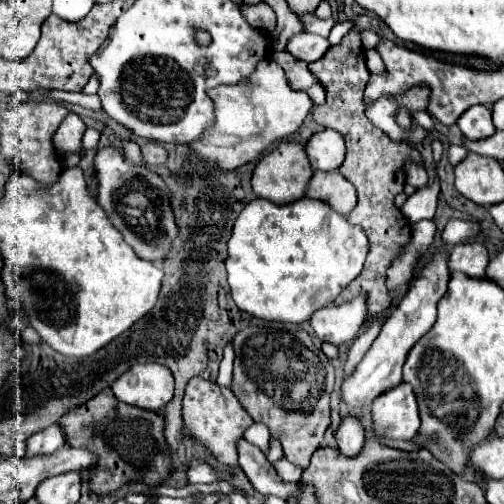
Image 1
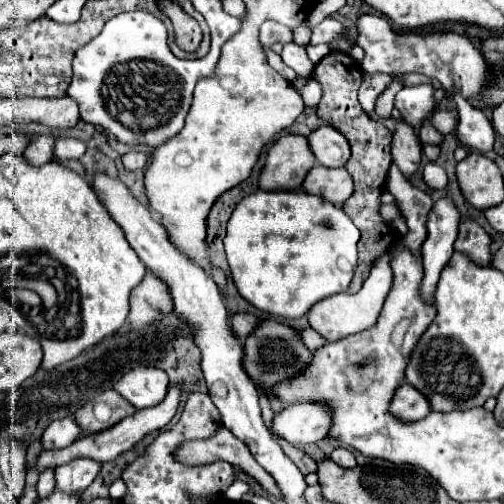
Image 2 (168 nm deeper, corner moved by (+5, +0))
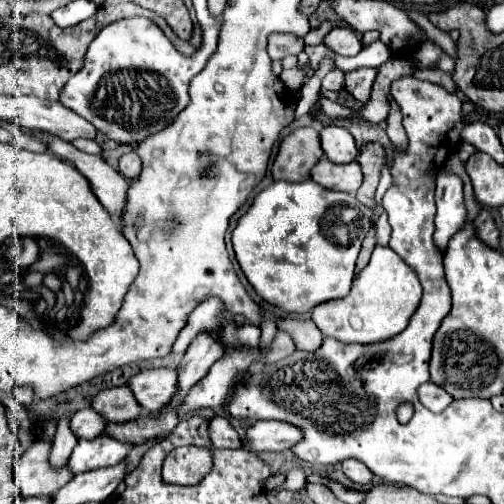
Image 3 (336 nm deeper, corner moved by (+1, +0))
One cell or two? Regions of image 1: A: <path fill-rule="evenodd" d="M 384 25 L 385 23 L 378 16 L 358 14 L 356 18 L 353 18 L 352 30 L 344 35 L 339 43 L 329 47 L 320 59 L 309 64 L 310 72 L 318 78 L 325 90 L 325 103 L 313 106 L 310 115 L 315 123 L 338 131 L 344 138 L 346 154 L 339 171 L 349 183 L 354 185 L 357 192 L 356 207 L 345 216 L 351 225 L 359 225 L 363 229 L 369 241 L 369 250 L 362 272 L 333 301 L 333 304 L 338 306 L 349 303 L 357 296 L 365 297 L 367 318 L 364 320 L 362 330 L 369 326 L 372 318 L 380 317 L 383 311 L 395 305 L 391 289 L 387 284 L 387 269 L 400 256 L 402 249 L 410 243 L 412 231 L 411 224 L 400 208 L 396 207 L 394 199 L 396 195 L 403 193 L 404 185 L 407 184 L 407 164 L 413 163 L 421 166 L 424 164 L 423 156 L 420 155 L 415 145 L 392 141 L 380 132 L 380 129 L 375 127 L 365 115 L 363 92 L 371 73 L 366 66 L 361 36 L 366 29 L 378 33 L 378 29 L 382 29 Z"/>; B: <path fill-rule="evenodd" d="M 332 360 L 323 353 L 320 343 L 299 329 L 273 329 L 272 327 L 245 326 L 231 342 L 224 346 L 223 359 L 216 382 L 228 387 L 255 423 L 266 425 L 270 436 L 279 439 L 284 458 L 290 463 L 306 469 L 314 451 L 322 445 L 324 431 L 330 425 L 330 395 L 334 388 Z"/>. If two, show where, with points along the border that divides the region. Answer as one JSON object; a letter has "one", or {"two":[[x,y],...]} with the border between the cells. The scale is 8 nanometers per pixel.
{"A":"one","B":{"two":[[231,343],[234,358],[232,361],[230,387]]}}

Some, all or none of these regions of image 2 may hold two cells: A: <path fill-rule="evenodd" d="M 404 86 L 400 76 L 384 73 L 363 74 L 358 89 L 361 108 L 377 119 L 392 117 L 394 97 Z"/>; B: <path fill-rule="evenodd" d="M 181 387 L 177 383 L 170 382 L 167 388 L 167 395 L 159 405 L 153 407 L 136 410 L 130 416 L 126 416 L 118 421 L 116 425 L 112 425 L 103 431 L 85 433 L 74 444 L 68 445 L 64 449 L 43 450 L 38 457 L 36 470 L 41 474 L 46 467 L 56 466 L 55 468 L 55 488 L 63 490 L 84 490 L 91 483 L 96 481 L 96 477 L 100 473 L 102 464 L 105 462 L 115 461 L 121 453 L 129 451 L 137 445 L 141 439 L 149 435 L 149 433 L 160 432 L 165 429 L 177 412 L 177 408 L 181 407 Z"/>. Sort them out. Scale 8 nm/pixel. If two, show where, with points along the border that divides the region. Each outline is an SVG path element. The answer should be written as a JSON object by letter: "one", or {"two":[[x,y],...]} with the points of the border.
{"A":{"two":[[392,76],[388,85],[374,100],[373,114]]},"B":{"two":[[102,463],[90,457],[76,457],[56,466]]}}

